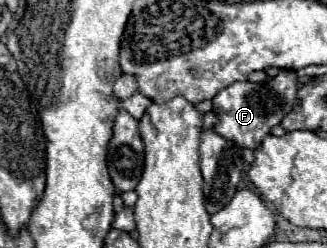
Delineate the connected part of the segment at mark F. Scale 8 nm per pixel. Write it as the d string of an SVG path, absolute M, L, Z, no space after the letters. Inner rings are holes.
M279 70L279 74L273 80L265 80L261 84L253 82L235 82L213 98L213 112L217 114L217 122L213 130L223 136L225 140L231 140L243 148L257 148L261 140L269 134L273 126L277 126L283 116L287 116L293 110L293 104L297 100L297 74L293 70Z

